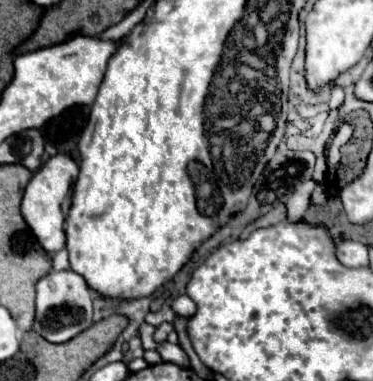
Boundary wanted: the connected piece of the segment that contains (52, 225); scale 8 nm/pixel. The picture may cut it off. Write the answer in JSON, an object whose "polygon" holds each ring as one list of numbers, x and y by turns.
{"polygon":[[59,153,59,155,51,157,47,163,43,163,43,167,31,177,31,181,25,187,23,217,47,253,53,253,53,251,59,251,65,247,63,223,67,217,69,195,77,181,77,175,79,175,79,165,71,159,71,155]]}

